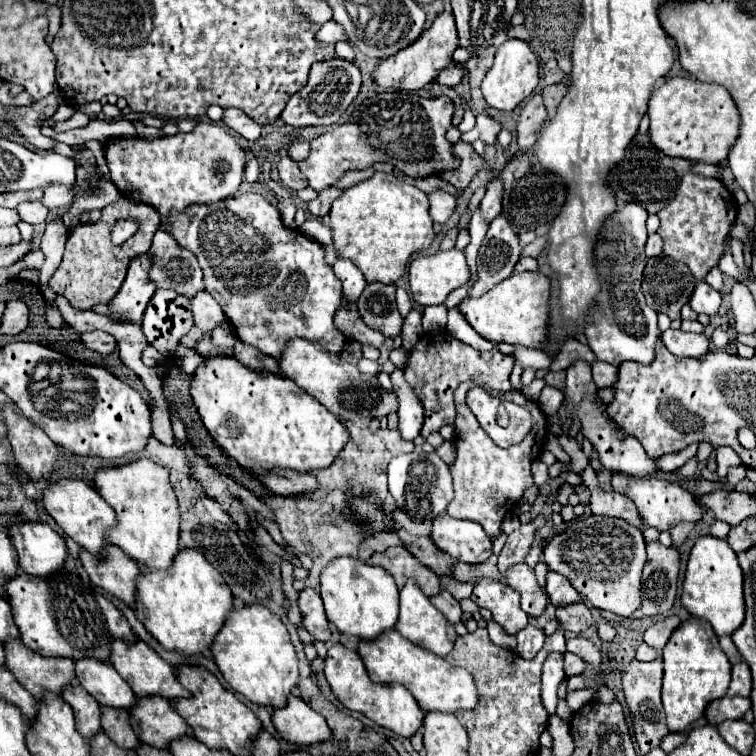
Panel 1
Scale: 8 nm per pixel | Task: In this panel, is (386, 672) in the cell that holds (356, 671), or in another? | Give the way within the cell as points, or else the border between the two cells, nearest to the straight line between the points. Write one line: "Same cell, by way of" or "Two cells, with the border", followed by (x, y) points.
Two cells, with the border (357, 650), (366, 665), (368, 676), (372, 682), (402, 684), (412, 693), (412, 696), (414, 696), (425, 713)

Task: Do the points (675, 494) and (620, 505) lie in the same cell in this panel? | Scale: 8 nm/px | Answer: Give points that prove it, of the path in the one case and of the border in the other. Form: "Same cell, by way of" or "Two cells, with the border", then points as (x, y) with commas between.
Two cells, with the border (613, 491), (624, 494), (624, 496), (627, 496), (634, 502), (641, 521), (643, 521), (643, 528)

